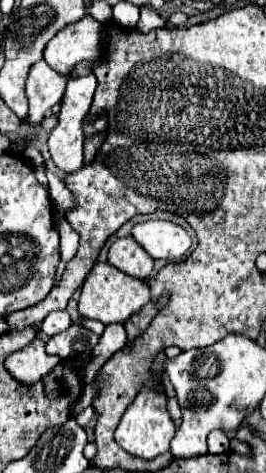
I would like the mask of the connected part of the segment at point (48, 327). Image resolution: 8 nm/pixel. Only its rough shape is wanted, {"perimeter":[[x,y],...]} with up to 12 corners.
{"perimeter":[[52,311],[42,321],[48,337],[72,325],[68,311]]}

